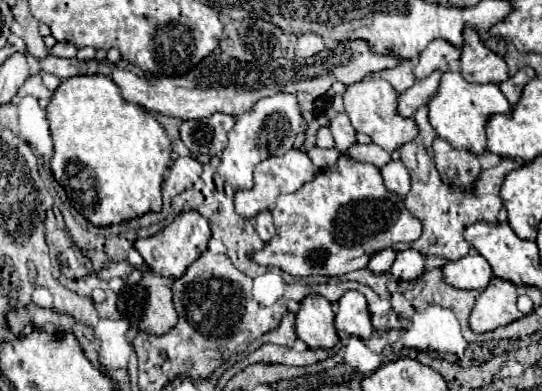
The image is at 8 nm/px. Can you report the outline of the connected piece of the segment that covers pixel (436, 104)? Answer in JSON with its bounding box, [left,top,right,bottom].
[428,71,512,155]

